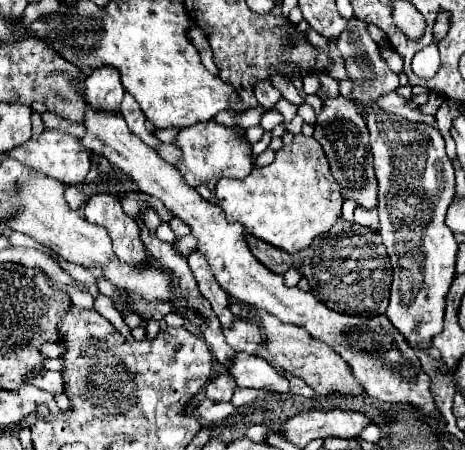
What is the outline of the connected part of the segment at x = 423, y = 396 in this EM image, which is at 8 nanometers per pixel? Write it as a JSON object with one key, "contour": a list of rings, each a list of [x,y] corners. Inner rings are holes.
{"contour":[[[87,104],[87,134],[81,142],[85,148],[101,154],[113,166],[127,172],[141,192],[159,198],[167,210],[191,226],[191,234],[199,240],[197,250],[207,258],[215,280],[229,296],[255,308],[263,308],[281,322],[301,326],[313,338],[329,344],[351,366],[355,378],[361,380],[369,396],[389,404],[409,404],[415,410],[421,410],[423,416],[433,416],[437,412],[435,398],[429,390],[429,376],[423,372],[415,350],[405,342],[397,328],[393,328],[387,316],[339,314],[321,304],[313,294],[303,292],[297,286],[287,288],[279,274],[269,272],[269,268],[257,262],[249,252],[241,224],[227,222],[225,212],[221,212],[217,204],[203,200],[197,190],[189,188],[173,164],[165,162],[151,146],[129,132],[129,126],[119,112],[97,112],[97,108],[89,108]]]}

